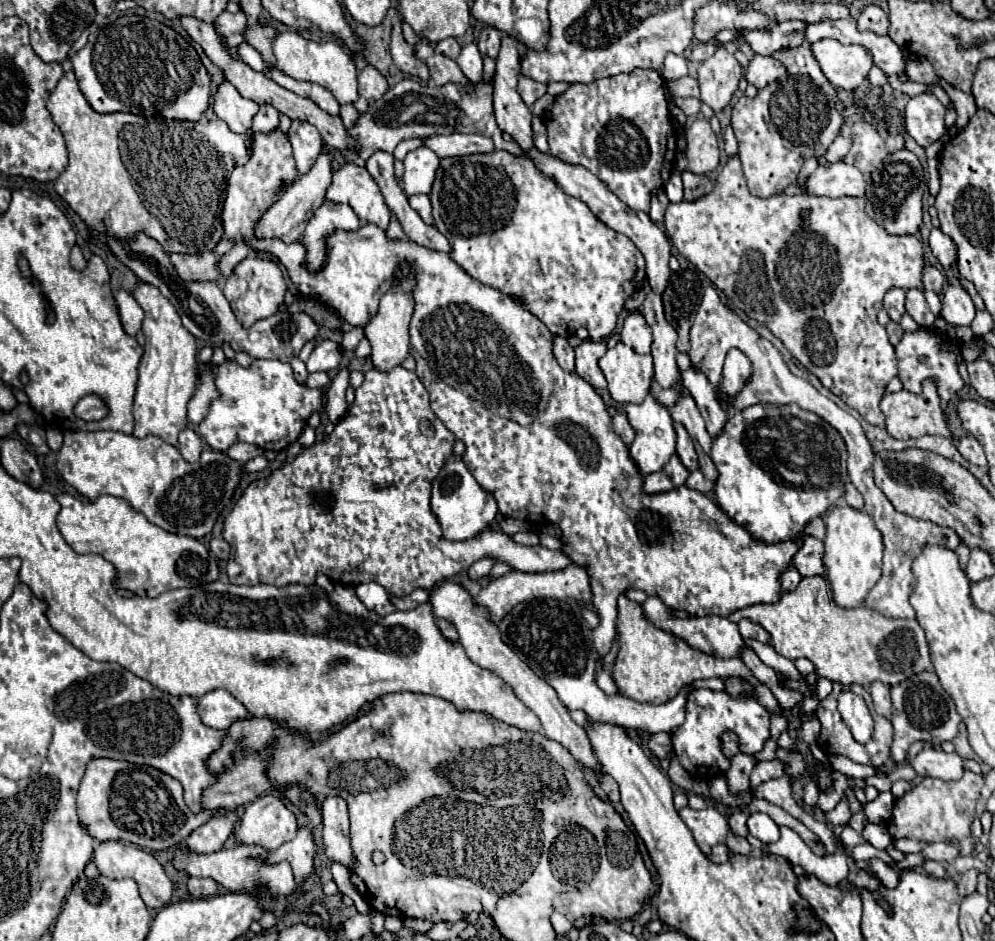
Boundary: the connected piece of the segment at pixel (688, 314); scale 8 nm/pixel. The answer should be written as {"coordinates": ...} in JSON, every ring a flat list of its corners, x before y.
{"coordinates":[[681,268,679,272,673,272,669,278,669,286,665,288,665,302,671,308,671,320,679,334,677,338,677,350,687,352,689,350,689,330,693,324,693,316,697,310,697,304,701,302,701,292,705,292,707,278,701,276,695,268]]}

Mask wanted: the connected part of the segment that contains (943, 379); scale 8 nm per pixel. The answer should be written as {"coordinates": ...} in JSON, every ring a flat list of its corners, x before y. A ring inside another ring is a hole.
{"coordinates":[[919,328,917,332,903,334,899,346,895,348,897,360,899,360,899,380,903,382,903,388,909,390,909,392,921,392,921,380,933,378,937,382,941,404,945,408,947,402,949,402,949,398,953,394,957,394,961,390,961,386,963,386,963,378,957,372,955,350,957,350,957,344,955,342,943,340,931,328]]}

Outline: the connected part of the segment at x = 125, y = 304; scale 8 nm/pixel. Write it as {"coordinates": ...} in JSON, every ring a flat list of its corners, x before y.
{"coordinates":[[117,290,115,292,115,300,117,300,117,306,119,306,119,314,121,314,121,322,123,322,125,332,129,336,135,336,141,330,141,322,143,322,143,310,141,310,141,306,125,290]]}

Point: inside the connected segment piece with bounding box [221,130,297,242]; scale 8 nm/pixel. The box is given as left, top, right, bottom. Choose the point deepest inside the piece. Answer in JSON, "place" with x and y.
{"place":[252,187]}

